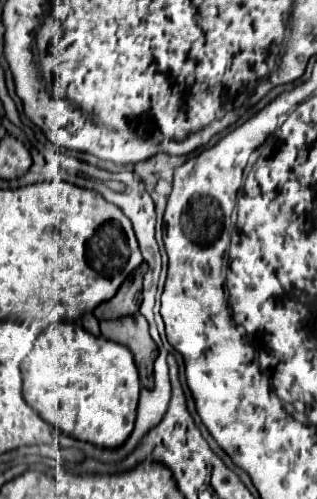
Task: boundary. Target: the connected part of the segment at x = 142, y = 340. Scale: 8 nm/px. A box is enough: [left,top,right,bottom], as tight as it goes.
[101,313,159,389]

